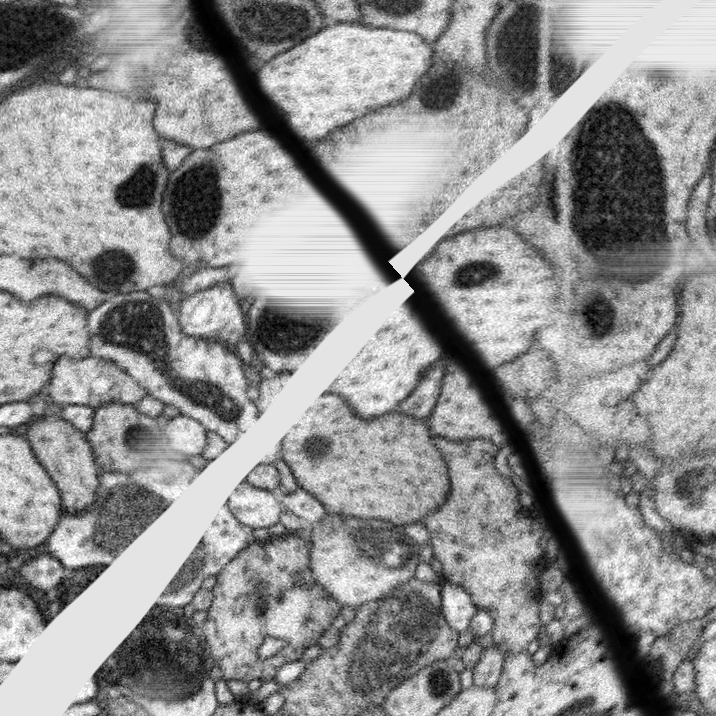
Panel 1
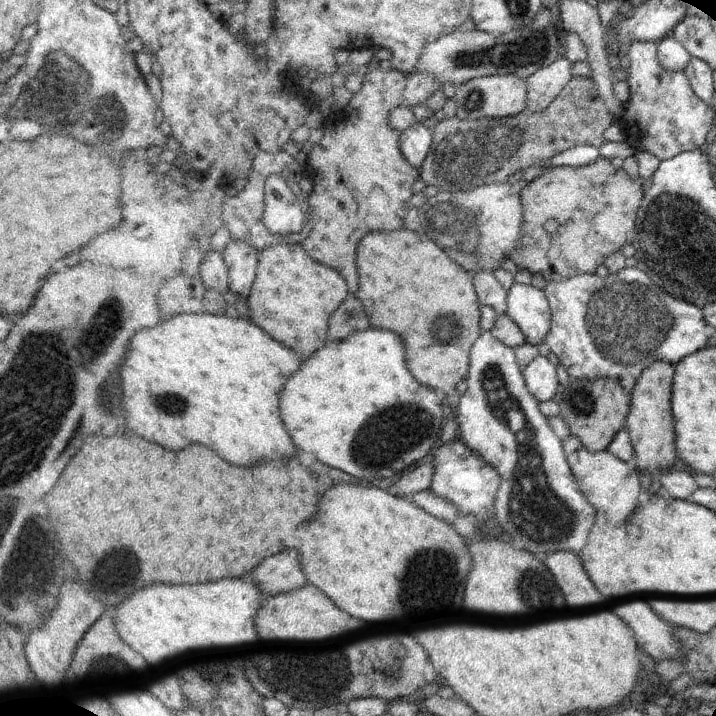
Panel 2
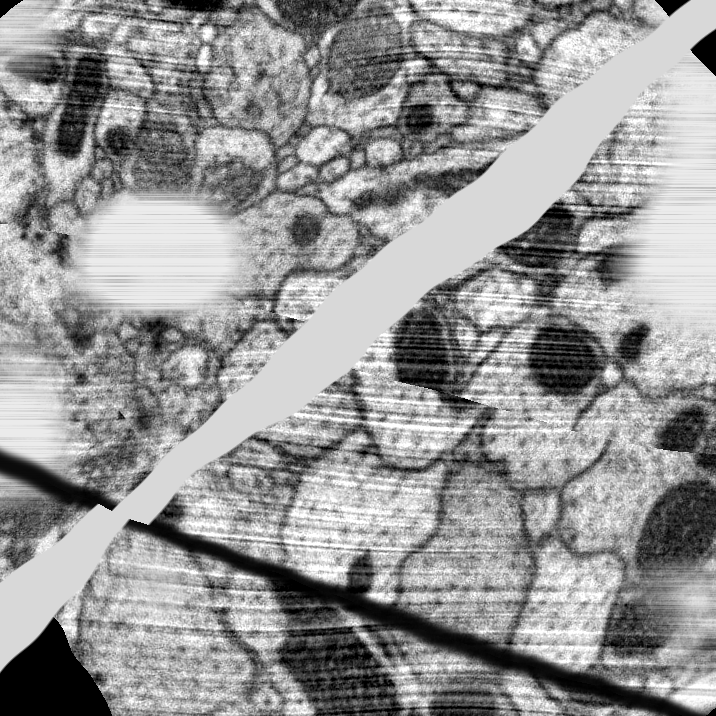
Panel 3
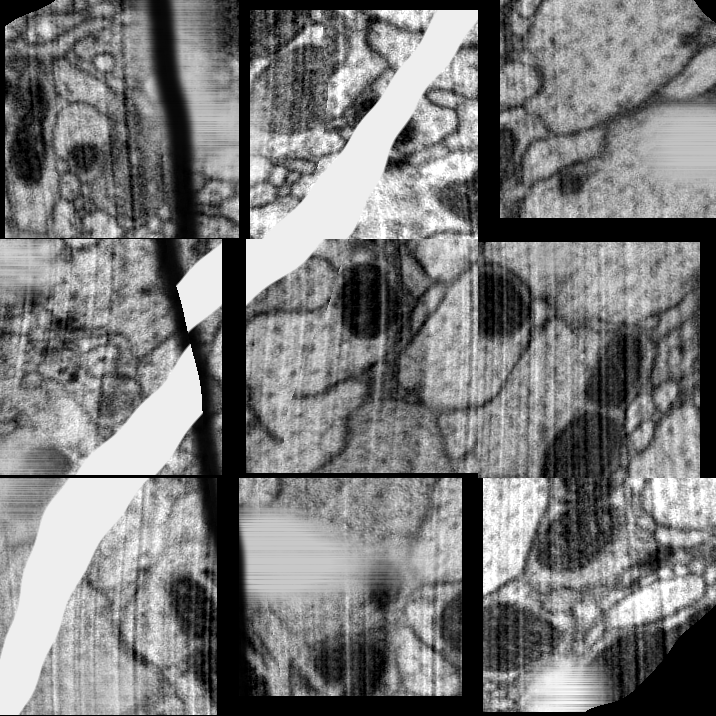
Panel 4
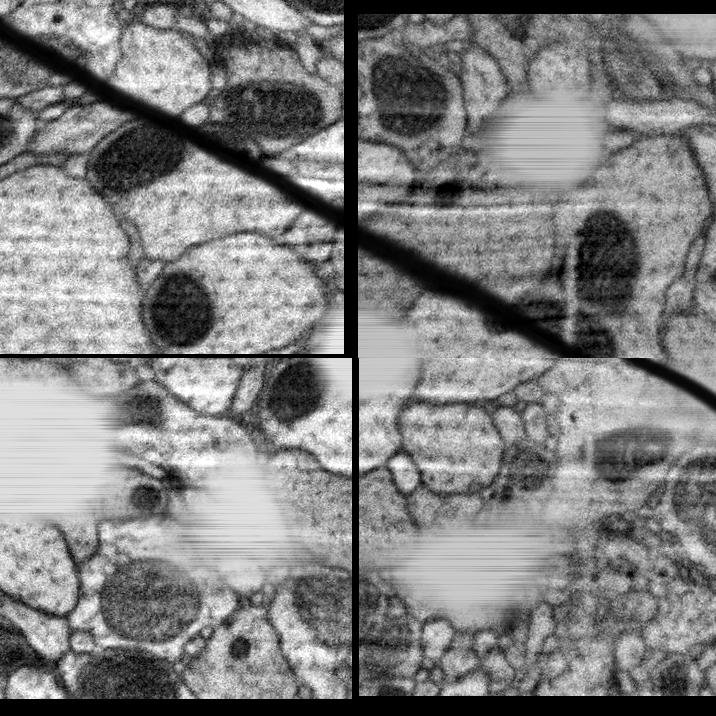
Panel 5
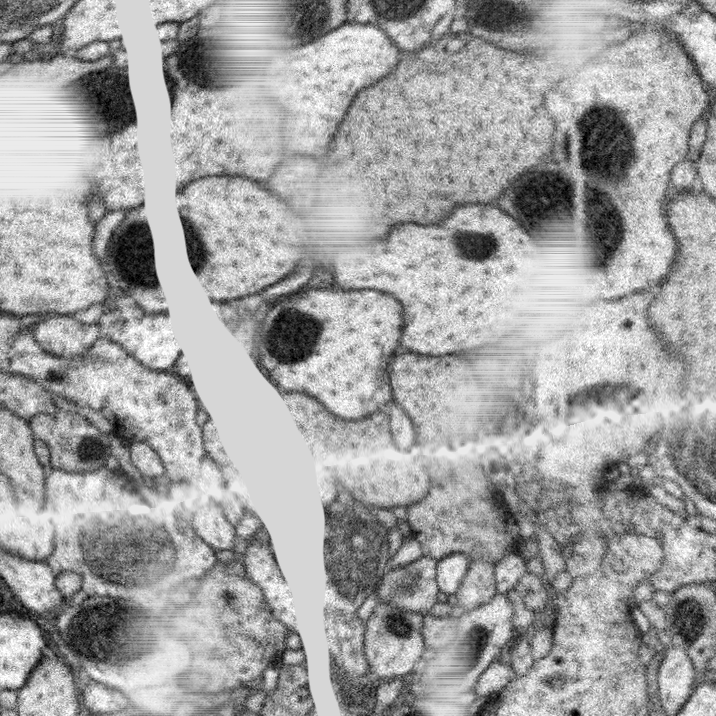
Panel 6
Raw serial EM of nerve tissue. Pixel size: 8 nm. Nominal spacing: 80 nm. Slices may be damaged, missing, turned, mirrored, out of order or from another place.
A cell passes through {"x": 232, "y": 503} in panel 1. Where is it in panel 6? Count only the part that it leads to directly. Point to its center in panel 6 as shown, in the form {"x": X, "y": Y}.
{"x": 209, "y": 524}

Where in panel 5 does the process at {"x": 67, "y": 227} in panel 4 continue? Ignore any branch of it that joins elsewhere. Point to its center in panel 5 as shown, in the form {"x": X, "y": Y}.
{"x": 460, "y": 660}

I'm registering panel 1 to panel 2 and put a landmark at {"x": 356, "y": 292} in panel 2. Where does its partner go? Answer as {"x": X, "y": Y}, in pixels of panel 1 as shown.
{"x": 422, "y": 431}

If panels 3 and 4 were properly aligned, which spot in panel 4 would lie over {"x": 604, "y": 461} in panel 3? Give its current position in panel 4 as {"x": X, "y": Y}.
{"x": 502, "y": 398}

